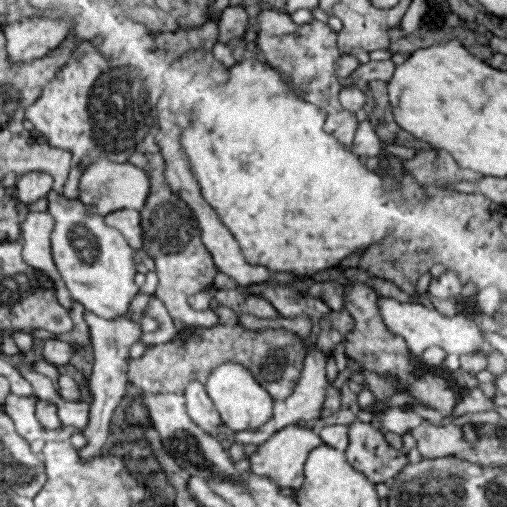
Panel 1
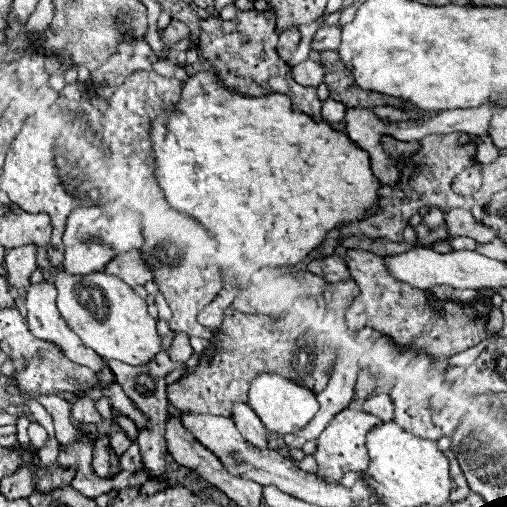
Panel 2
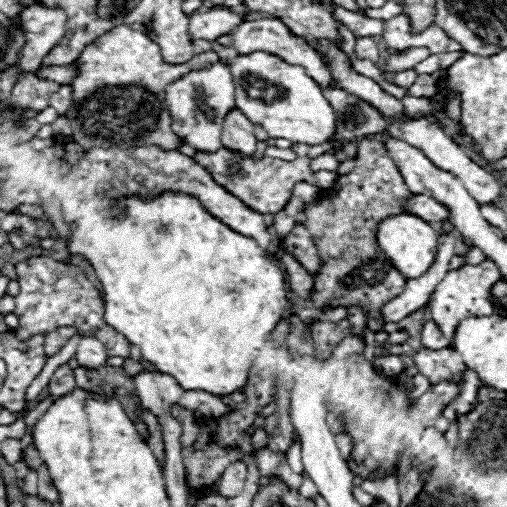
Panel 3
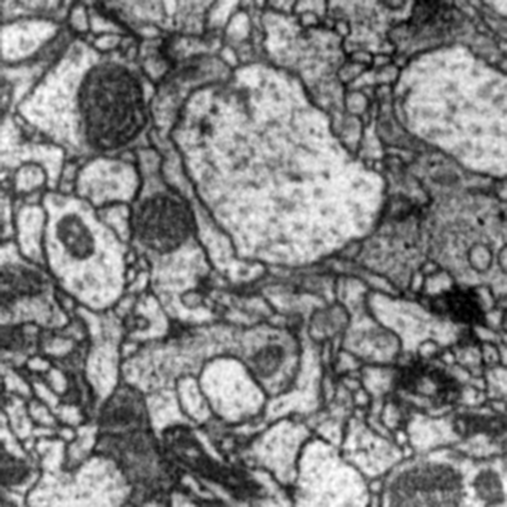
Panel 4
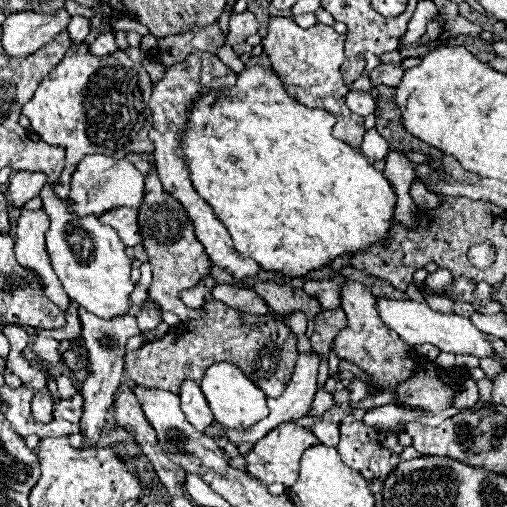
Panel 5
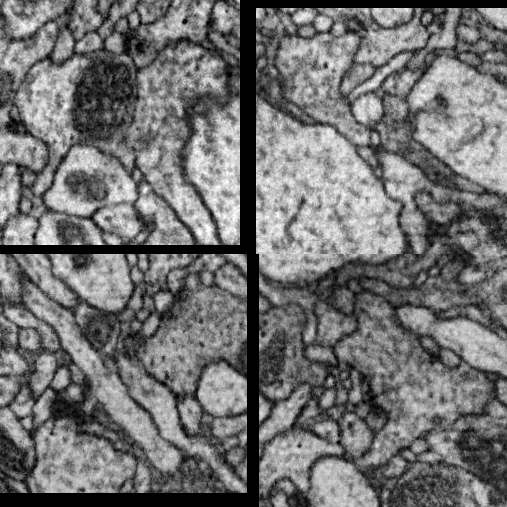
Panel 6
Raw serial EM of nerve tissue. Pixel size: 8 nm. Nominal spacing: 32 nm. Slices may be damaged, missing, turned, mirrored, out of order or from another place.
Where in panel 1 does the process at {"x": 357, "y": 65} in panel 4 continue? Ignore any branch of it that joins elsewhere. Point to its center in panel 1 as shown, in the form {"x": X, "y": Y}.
{"x": 347, "y": 64}

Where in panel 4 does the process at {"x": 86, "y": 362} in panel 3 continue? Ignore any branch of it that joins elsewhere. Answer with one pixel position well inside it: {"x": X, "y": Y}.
{"x": 356, "y": 102}

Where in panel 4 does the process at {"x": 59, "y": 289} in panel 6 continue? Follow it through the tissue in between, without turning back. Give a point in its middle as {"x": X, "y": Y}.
{"x": 31, "y": 218}

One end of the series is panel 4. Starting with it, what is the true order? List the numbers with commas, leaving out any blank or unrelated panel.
4, 1, 5, 2, 3, 6

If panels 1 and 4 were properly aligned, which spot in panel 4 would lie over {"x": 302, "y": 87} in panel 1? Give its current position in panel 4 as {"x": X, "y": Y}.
{"x": 309, "y": 91}

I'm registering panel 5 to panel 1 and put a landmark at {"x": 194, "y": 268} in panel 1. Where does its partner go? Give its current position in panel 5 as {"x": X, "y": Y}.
{"x": 188, "y": 264}

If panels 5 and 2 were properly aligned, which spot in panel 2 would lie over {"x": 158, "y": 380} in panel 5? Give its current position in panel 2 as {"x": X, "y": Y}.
{"x": 205, "y": 406}

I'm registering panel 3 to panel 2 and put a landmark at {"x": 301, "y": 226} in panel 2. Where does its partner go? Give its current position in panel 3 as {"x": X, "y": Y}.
{"x": 247, "y": 318}

